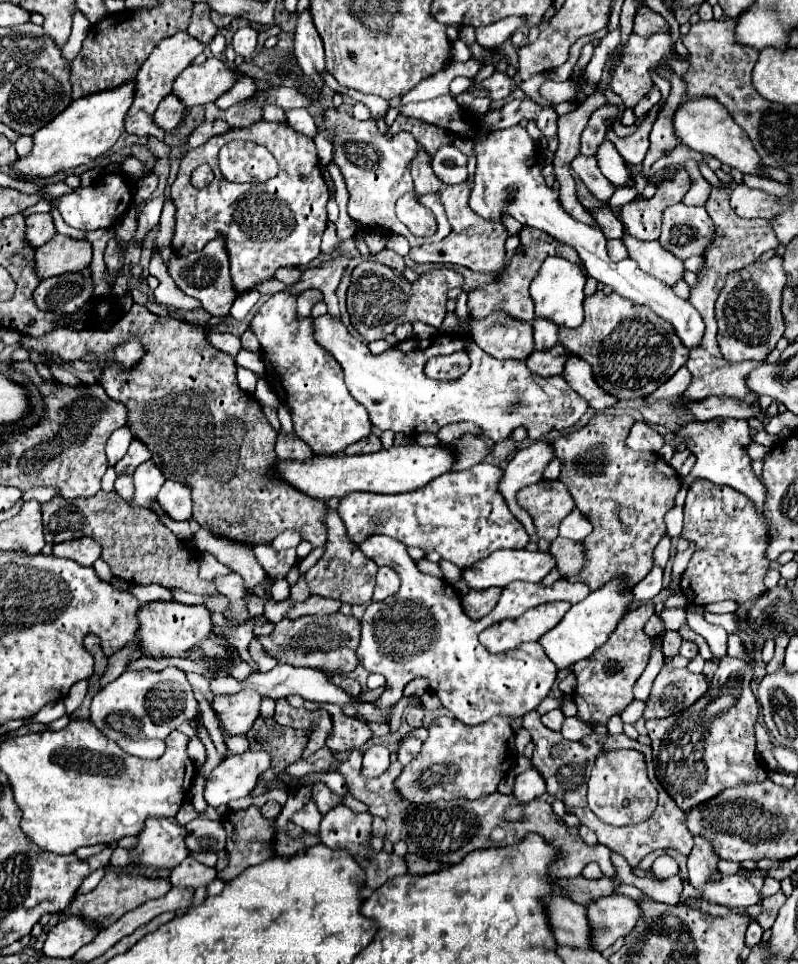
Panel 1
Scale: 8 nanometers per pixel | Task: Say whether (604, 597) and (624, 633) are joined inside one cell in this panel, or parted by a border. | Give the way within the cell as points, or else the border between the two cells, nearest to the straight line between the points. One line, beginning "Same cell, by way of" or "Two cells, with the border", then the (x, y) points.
Two cells, with the border (571, 669), (577, 662), (590, 658), (597, 648), (605, 644), (610, 638), (611, 632), (615, 631), (618, 623), (632, 607)

